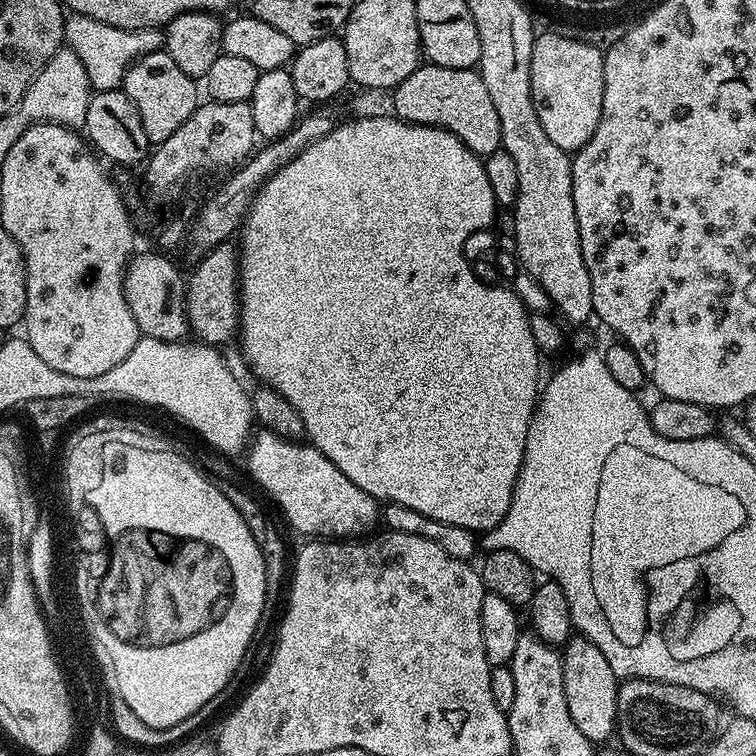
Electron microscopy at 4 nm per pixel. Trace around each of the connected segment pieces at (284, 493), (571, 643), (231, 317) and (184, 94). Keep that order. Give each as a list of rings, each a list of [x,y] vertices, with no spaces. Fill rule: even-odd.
[[[260,430],[253,435],[247,456],[253,478],[268,491],[289,526],[308,536],[304,538],[356,538],[367,533],[375,520],[381,519],[382,508],[376,499],[354,486],[354,482],[311,443],[284,440],[278,434]]]
[[[576,634],[563,645],[563,681],[566,685],[566,707],[570,709],[570,718],[574,718],[574,726],[582,730],[582,734],[593,746],[601,746],[608,739],[617,735],[616,711],[618,710],[618,690],[620,684],[614,670],[610,670],[610,662],[606,662],[606,654],[590,642],[590,638]]]
[[[235,243],[216,245],[198,261],[196,273],[186,280],[184,301],[188,326],[201,344],[225,346],[237,339],[240,330],[240,257]]]
[[[163,50],[146,53],[131,64],[124,75],[122,90],[138,106],[138,114],[142,118],[142,126],[146,130],[149,145],[155,146],[166,142],[190,114],[194,114],[198,103],[196,97],[197,81],[174,63],[174,58]]]

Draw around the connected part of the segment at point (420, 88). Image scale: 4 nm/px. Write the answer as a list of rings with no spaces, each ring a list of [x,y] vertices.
[[[421,63],[398,87],[391,89],[391,111],[399,119],[412,124],[429,124],[445,128],[454,134],[475,156],[487,158],[501,151],[502,130],[498,126],[498,113],[476,68],[451,68],[437,64]]]

